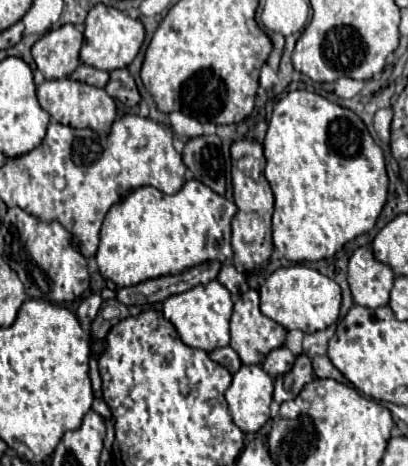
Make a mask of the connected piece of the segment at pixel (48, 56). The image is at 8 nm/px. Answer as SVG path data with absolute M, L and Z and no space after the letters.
M61 25L47 31L33 45L33 59L45 79L69 77L79 67L83 31L75 25Z

